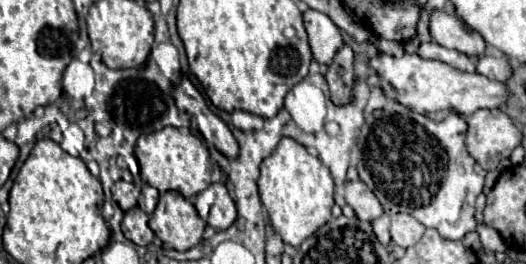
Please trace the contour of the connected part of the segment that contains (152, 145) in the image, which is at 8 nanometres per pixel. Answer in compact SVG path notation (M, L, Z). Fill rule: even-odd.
M164 127L160 131L142 135L136 141L134 155L140 167L140 174L133 176L133 182L146 181L148 185L156 187L160 193L164 191L178 191L186 199L198 195L208 187L212 181L212 161L208 149L202 141L190 132L189 128Z

